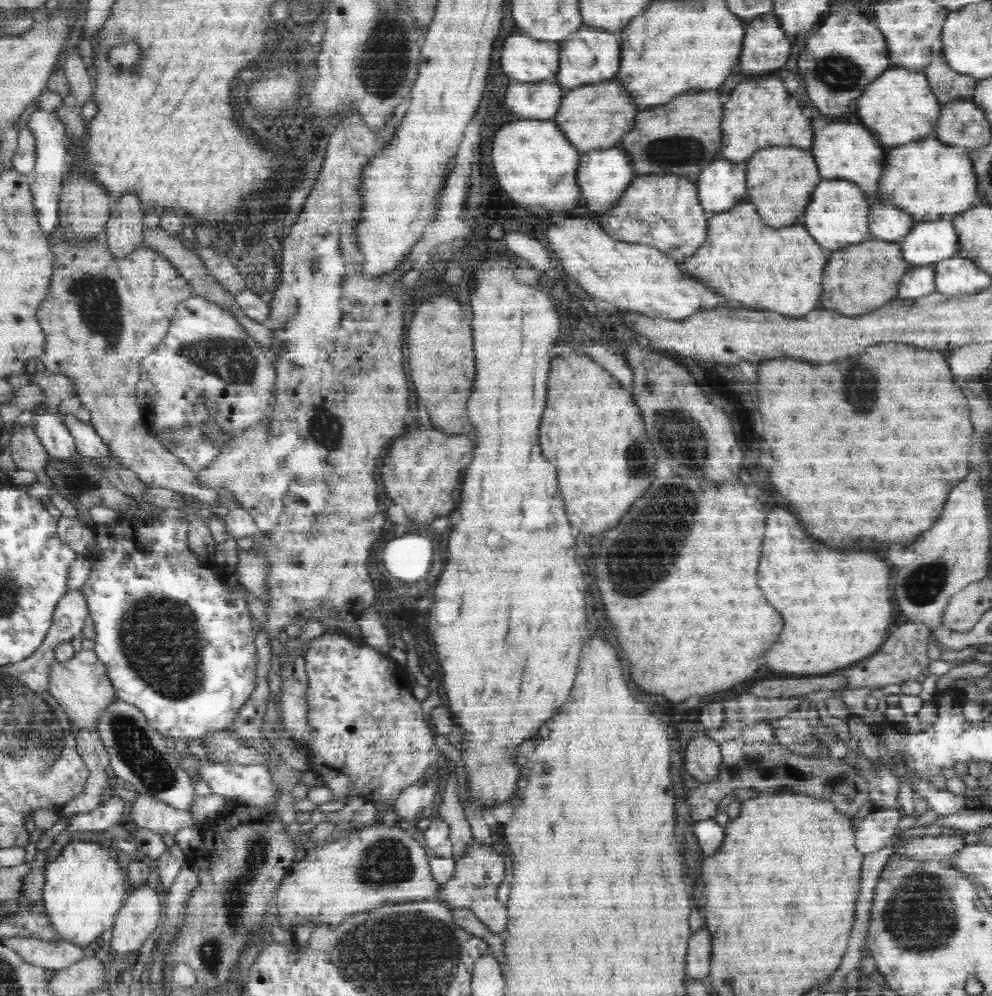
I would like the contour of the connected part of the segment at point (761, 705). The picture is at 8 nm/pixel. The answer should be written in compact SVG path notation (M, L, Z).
M744 694L724 700L724 724L717 728L717 743L740 739L742 730L752 722L783 721L799 709L798 698L754 698Z

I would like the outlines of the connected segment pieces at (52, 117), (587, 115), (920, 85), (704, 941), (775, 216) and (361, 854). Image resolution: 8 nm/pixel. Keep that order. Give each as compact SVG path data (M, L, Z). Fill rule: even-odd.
M37 110L30 114L27 127L34 134L36 143L36 160L31 173L29 189L33 194L33 205L37 211L37 221L44 232L49 235L59 226L60 182L66 173L66 135L65 126L55 111Z
M618 78L597 82L592 85L579 86L566 90L562 104L552 120L558 129L566 135L570 144L580 152L607 149L618 146L622 137L634 126L634 116L642 108L634 104L630 94Z
M888 68L878 80L866 86L858 100L857 112L860 122L880 140L880 144L908 144L934 132L941 108L926 80L924 70L910 72L905 68Z
M698 930L698 932L690 938L685 964L685 973L688 979L708 979L708 968L710 968L710 944L712 944L712 938L710 938L708 930Z
M772 146L766 150L756 152L748 160L748 201L758 208L762 220L772 228L782 228L796 224L804 214L806 206L810 204L812 192L818 186L820 174L814 162L814 156L806 150L786 148L786 146Z
M376 824L350 831L352 834L348 832L332 844L314 847L308 858L304 857L287 872L275 892L282 926L292 928L312 920L330 928L356 912L365 913L394 902L422 899L441 902L441 885L430 872L427 851L409 830Z

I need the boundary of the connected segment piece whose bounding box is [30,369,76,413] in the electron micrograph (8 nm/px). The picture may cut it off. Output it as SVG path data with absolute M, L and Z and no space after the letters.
M32 369L31 375L30 382L44 390L45 404L51 412L57 412L57 405L60 401L76 396L76 386L73 386L74 380L68 375L52 374L48 371L40 373Z

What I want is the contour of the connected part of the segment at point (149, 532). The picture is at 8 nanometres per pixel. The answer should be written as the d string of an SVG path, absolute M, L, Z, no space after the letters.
M139 505L135 509L120 509L116 518L114 528L110 524L97 524L92 527L96 533L96 548L98 554L92 559L91 571L82 586L82 595L86 595L86 606L88 607L89 620L95 632L95 653L102 663L109 668L109 678L112 679L113 689L117 698L134 705L140 709L151 727L154 727L164 737L173 739L184 739L194 742L202 736L214 734L214 732L228 732L234 724L234 718L242 704L248 702L256 688L256 664L258 654L256 653L256 628L254 627L254 615L248 609L248 596L243 588L232 588L226 582L226 575L216 574L214 566L199 561L193 556L189 548L188 532L190 522L184 511L163 507L163 512L152 512L142 510Z

